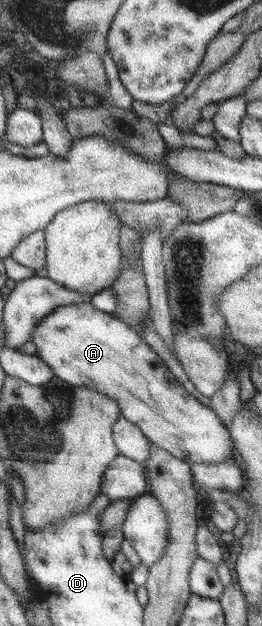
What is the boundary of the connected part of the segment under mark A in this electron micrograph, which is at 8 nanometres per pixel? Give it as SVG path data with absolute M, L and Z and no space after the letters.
M74 304L68 306L61 306L56 308L52 314L48 314L41 319L34 326L33 334L31 335L31 341L34 343L37 349L37 356L53 371L53 375L64 383L68 383L73 387L84 387L90 390L96 390L108 398L112 398L119 409L119 415L122 416L126 421L133 423L142 432L142 435L152 445L167 451L170 455L181 459L187 464L200 463L200 462L214 462L220 463L223 459L232 458L233 440L226 427L223 427L222 423L216 414L207 406L202 405L192 395L188 394L182 385L176 381L172 373L166 369L164 363L162 363L160 356L158 356L152 349L146 344L144 339L139 336L138 332L135 332L128 327L127 323L120 321L113 315L103 313L98 309L94 309L91 304Z

